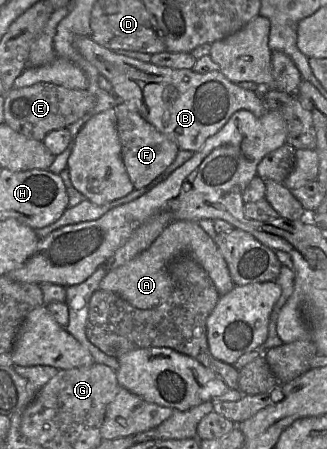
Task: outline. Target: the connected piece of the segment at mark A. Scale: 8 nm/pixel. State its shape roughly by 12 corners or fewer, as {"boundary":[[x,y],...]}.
{"boundary":[[175,220],[134,259],[99,289],[136,308],[173,289],[168,265],[189,256],[220,296],[235,287],[214,239]]}

